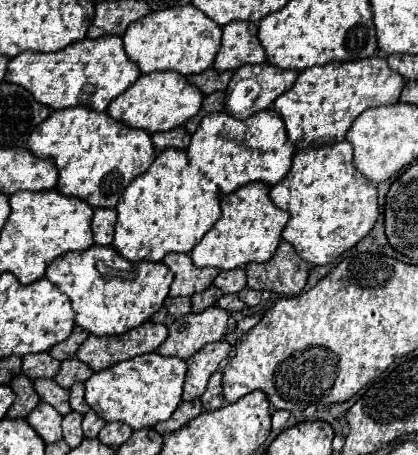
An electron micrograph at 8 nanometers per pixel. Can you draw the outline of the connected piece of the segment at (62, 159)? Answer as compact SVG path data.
M86 106L54 110L28 138L28 148L40 158L52 158L58 168L56 190L64 196L86 200L92 208L114 208L126 186L148 170L156 158L152 136L132 130Z

